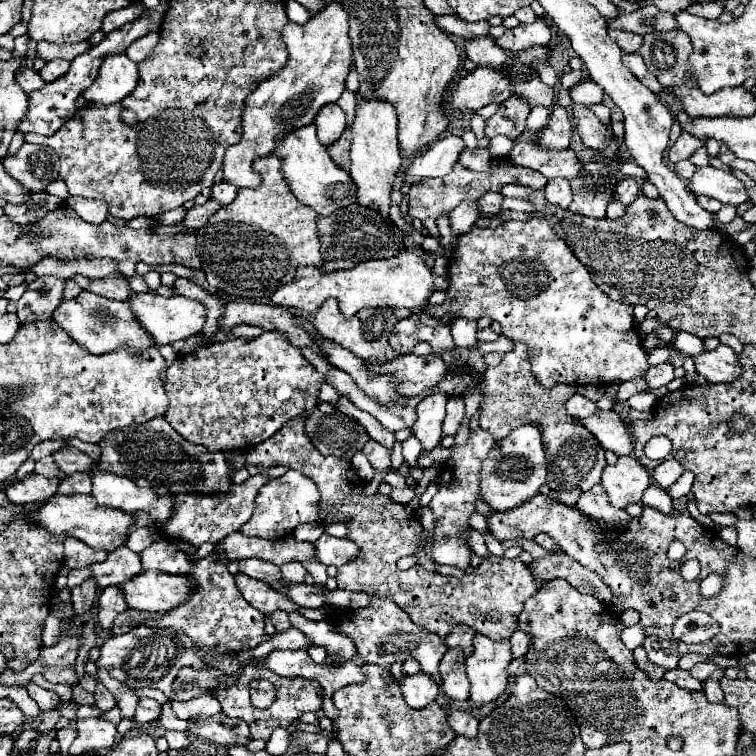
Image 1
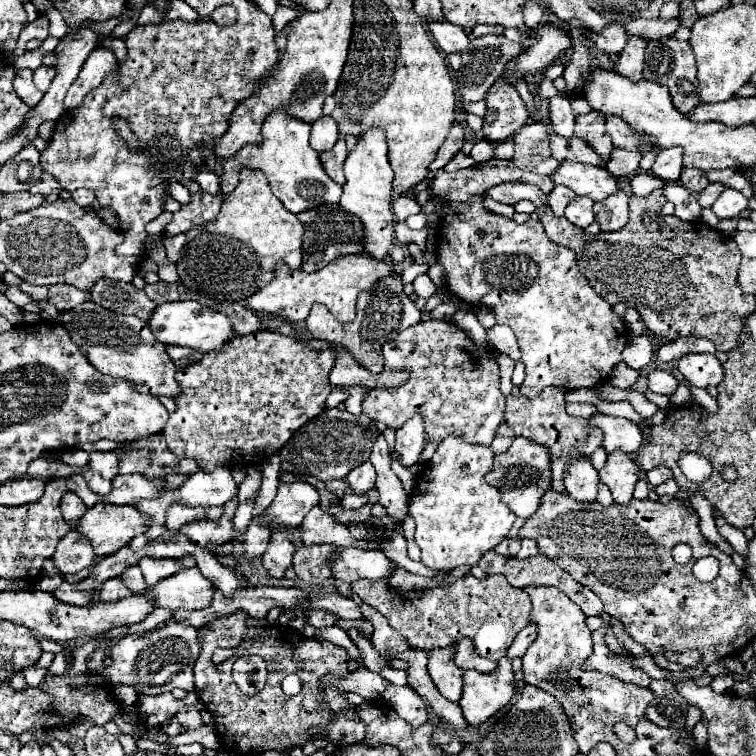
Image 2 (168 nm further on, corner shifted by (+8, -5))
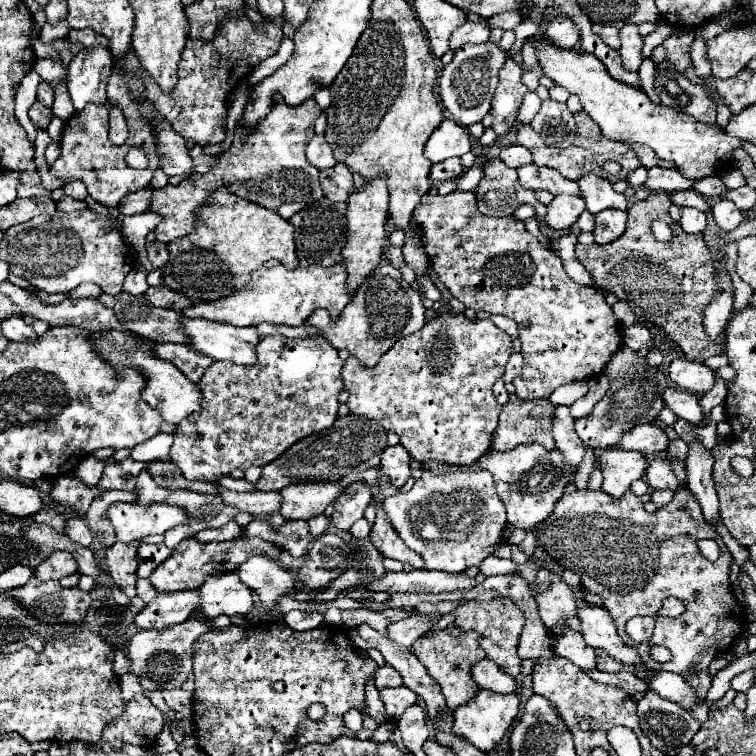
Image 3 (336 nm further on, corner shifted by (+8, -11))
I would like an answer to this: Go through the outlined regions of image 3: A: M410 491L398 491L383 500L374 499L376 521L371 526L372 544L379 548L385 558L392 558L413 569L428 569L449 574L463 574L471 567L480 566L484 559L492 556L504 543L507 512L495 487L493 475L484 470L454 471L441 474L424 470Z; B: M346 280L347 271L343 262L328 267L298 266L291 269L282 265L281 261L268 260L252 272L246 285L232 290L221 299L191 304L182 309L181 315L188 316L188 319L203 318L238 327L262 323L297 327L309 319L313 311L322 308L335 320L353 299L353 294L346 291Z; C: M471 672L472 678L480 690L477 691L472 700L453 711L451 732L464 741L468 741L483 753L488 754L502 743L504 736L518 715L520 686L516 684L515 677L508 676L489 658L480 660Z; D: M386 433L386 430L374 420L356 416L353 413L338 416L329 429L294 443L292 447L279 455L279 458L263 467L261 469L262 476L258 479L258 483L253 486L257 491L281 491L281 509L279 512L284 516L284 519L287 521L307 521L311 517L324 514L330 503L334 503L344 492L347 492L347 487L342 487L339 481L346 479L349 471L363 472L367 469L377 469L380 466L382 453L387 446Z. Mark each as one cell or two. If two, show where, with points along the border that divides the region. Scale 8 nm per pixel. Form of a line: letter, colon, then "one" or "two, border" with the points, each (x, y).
A: two, border (381, 500), (380, 507), (386, 516), (386, 520), (399, 538), (423, 560), (425, 568)
B: one
C: two, border (480, 689), (486, 688), (502, 694), (518, 694)
D: two, border (338, 481), (295, 482), (287, 484), (280, 490)

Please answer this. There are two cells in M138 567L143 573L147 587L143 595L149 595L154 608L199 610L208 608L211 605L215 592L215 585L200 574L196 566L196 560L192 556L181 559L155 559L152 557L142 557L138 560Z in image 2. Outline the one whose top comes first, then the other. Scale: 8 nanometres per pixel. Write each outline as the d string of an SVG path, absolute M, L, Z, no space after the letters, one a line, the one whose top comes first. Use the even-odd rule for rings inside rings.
M186 556L181 559L155 559L152 557L142 557L138 560L138 567L147 586L157 585L158 581L165 577L170 577L184 569L196 566L196 560L192 556Z
M195 566L145 587L143 595L150 596L154 608L199 610L211 605L214 592L215 585Z

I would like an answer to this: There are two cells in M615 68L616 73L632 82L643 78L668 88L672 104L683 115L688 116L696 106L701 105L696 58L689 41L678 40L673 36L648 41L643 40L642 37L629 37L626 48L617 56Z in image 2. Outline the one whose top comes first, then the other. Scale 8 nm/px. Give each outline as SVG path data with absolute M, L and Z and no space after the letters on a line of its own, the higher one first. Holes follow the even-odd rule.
M632 36L628 38L628 44L616 60L616 73L637 82L643 78L644 51L647 41L642 37Z
M665 36L649 39L644 51L643 79L658 83L669 90L670 98L679 113L688 116L696 106L701 105L697 82L697 65L689 41Z

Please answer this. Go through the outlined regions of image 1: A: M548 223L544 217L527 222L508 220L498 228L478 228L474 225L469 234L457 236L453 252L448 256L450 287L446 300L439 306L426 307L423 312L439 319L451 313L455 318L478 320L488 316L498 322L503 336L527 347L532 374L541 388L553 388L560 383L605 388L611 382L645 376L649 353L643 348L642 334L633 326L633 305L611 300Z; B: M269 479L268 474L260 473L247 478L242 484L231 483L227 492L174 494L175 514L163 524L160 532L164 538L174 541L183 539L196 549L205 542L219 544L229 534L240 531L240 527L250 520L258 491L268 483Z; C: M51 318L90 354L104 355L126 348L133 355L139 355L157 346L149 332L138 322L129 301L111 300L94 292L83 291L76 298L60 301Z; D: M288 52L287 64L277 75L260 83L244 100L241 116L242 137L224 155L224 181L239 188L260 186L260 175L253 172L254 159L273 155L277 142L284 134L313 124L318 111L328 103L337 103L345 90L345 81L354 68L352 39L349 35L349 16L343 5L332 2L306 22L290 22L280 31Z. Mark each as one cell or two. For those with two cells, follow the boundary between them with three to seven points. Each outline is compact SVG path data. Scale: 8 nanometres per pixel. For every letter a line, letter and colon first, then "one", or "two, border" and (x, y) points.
A: one
B: one
C: one
D: one

